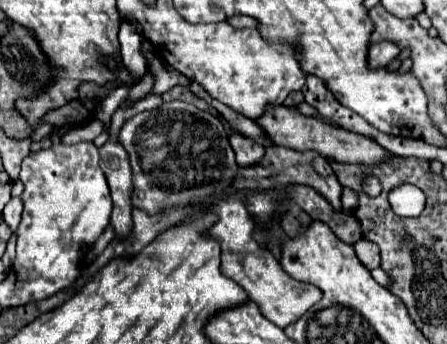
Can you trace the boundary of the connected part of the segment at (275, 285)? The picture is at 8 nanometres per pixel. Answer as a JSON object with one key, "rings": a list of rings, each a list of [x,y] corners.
{"rings":[[[233,194],[227,198],[217,200],[217,208],[209,208],[211,212],[219,214],[219,222],[211,228],[211,236],[221,244],[221,272],[235,280],[255,302],[263,316],[277,324],[279,328],[287,328],[289,324],[297,322],[315,302],[321,298],[321,290],[315,286],[307,286],[303,282],[295,282],[281,264],[273,258],[267,248],[261,248],[253,236],[253,220],[245,208],[245,194]]]}

